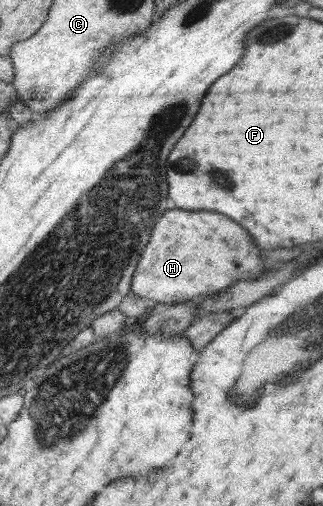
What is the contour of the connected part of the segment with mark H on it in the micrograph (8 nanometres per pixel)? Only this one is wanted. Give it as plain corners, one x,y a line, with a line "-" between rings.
177,208
172,210
164,209
159,220
157,220
157,224
153,227
149,244
145,246
141,253
139,262
137,263
137,268
135,269
132,278
131,290
141,298
148,298
153,303
159,302
165,305
171,304
171,302
181,303
187,302
188,300
199,301
204,297
213,296
216,292
228,290
228,288
238,280
253,280
254,278
261,276
267,267
267,262
267,260
262,260
261,252
259,252
257,244
253,244
253,238
249,236
249,232
247,232
245,228
241,228
237,222
233,222
231,218
221,216
221,214
217,214
217,212
185,212
185,210
177,210

